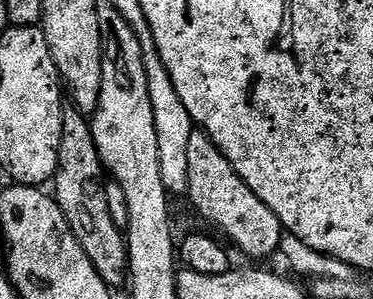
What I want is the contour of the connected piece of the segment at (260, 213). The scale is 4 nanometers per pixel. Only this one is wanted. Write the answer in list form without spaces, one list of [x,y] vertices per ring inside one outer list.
[[[193,129],[190,145],[184,153],[186,171],[186,198],[212,226],[217,226],[248,258],[268,258],[280,249],[282,227],[278,216],[250,192],[250,188],[234,172],[230,160],[222,156],[218,147],[210,141],[203,130]]]

